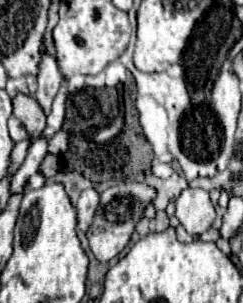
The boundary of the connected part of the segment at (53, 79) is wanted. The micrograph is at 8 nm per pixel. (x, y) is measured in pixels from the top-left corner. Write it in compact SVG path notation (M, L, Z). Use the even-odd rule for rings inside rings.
M49 55L41 57L37 83L39 83L39 87L37 87L35 99L41 105L43 113L49 115L51 113L51 103L53 103L53 99L57 95L57 89L59 89L59 83L61 83L61 73L59 73L53 57L49 57Z

